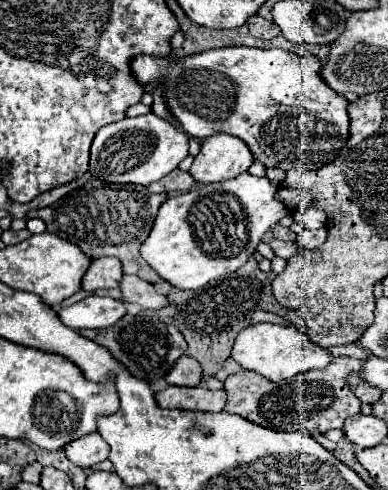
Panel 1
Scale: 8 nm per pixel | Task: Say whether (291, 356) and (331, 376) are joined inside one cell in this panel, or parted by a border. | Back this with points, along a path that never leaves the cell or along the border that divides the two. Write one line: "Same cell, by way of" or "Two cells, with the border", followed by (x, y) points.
Two cells, with the border (242, 369), (253, 370), (254, 373), (281, 384), (282, 381), (292, 380), (299, 374), (314, 369), (326, 368), (334, 358)

